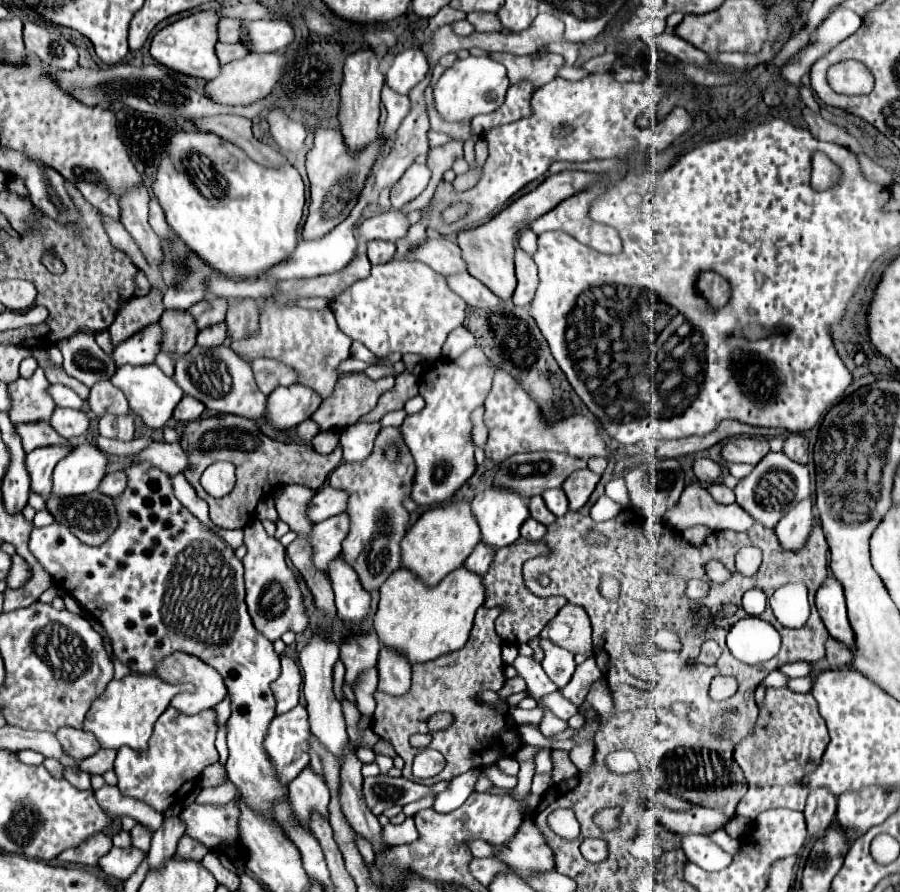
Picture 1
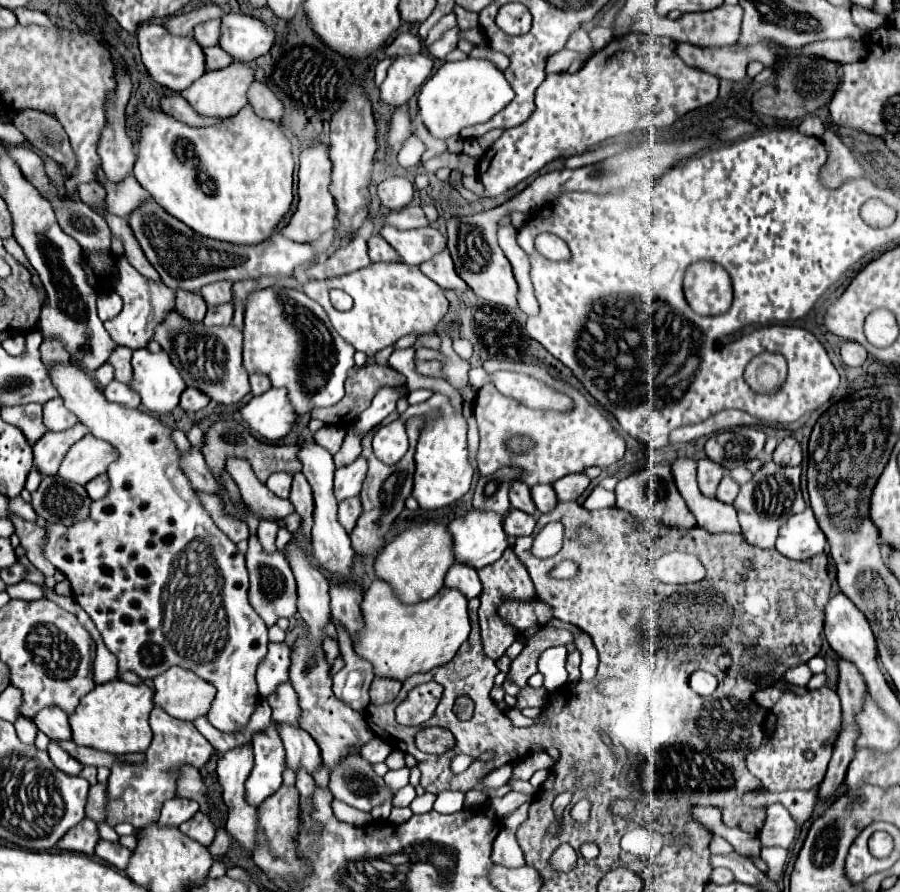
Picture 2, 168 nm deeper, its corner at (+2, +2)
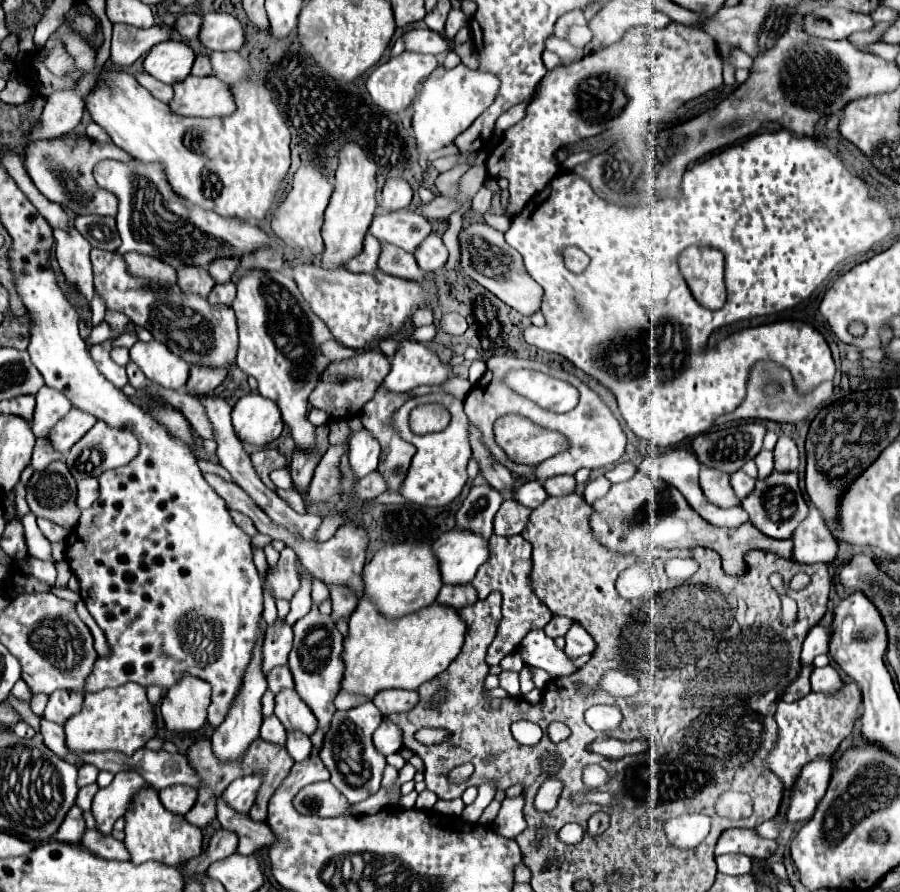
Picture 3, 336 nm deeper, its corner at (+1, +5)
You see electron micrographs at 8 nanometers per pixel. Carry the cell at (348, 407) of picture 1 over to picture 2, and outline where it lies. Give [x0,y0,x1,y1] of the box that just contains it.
[311,363,405,425]

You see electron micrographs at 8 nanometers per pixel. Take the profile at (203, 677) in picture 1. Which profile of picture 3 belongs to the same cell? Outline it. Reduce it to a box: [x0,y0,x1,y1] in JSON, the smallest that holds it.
[160,674,212,732]

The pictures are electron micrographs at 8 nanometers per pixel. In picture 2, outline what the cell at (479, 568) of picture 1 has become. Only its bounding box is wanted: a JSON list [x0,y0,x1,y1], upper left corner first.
[445,563,481,599]

